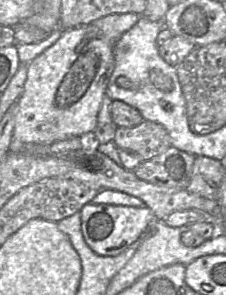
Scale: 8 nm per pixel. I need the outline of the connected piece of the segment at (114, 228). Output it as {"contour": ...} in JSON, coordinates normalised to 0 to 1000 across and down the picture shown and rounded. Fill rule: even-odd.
{"contour":[[[376,692],[354,712],[358,776],[376,820],[442,868],[513,868],[602,820],[686,746],[650,698],[588,702],[487,692]]]}

